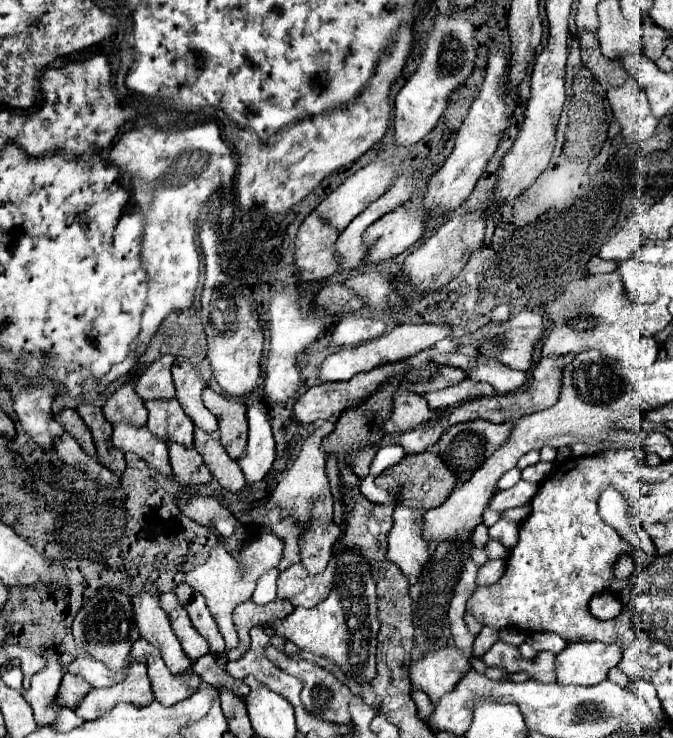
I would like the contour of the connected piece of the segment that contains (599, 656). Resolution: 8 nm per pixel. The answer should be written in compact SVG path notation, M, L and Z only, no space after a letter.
M570 642L556 656L558 684L594 686L606 680L608 670L618 666L622 648L604 642Z

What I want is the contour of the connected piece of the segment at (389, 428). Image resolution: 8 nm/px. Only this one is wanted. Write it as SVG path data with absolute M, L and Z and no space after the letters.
M398 390L394 400L392 400L392 414L384 422L384 434L400 434L408 432L420 424L426 424L438 416L434 410L428 408L428 404L418 396L408 390Z

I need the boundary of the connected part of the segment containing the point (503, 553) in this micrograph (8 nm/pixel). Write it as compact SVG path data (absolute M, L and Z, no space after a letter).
M490 540L484 550L486 550L488 558L506 558L508 556L508 550L500 542L496 542L496 540Z

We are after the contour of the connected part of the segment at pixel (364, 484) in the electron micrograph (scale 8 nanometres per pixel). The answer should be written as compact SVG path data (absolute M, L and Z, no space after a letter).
M368 476L360 482L360 492L364 498L368 498L372 504L386 504L388 500L392 500L392 496L388 494L388 490L382 490L374 484L374 478Z

